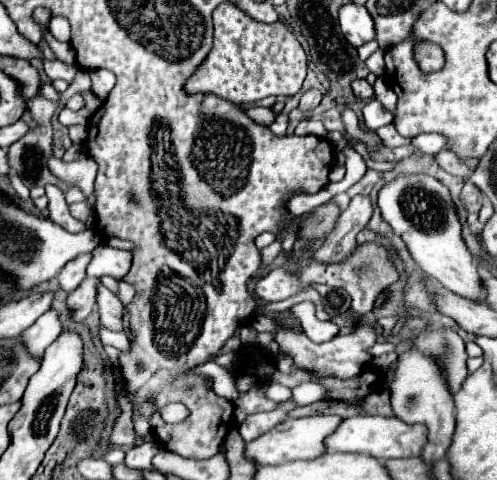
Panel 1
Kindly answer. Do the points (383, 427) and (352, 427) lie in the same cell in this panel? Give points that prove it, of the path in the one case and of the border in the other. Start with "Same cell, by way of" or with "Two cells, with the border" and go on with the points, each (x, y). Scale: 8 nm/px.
Same cell, by way of (367, 425)

